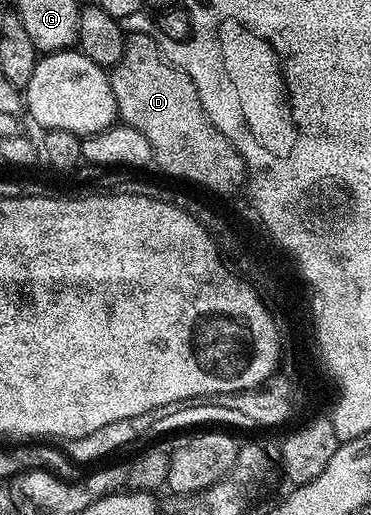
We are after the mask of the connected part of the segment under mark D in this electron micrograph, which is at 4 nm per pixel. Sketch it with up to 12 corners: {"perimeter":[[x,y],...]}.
{"perimeter":[[135,32],[110,69],[154,167],[227,196],[241,154],[197,86]]}

